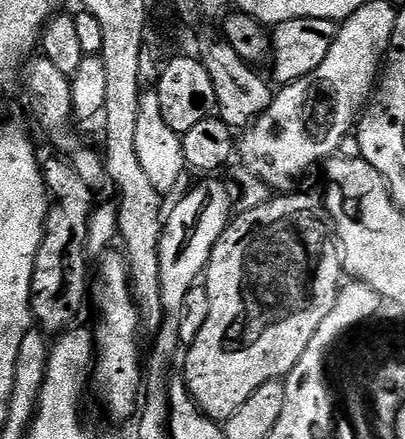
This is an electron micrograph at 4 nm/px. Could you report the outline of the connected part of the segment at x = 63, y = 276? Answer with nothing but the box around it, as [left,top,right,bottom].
[30,154,94,334]

